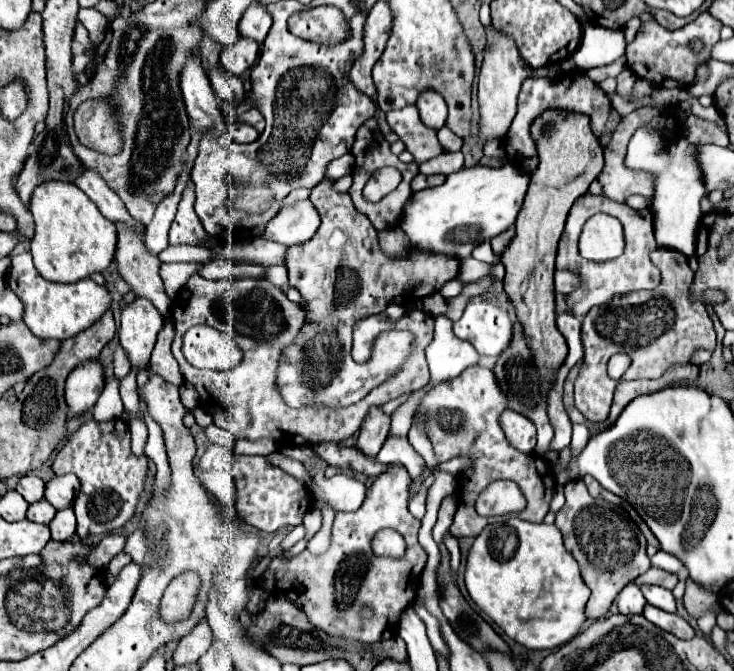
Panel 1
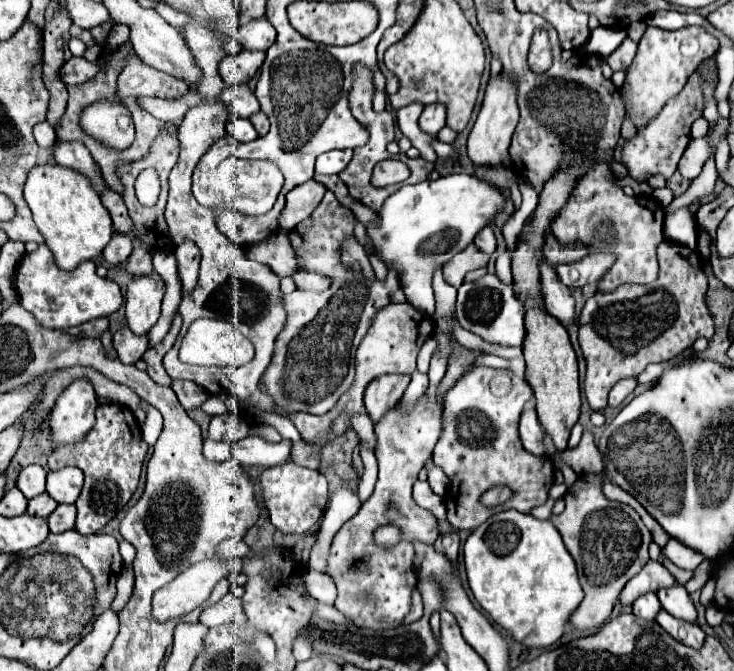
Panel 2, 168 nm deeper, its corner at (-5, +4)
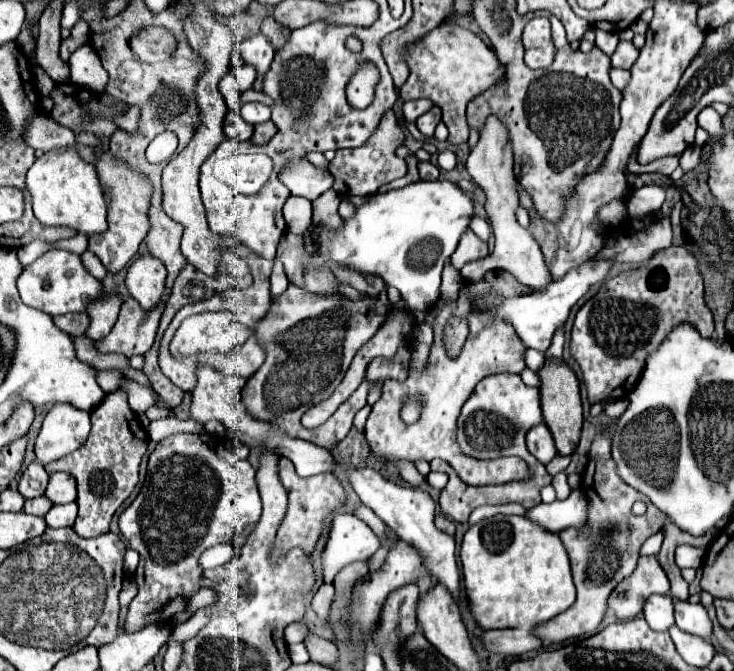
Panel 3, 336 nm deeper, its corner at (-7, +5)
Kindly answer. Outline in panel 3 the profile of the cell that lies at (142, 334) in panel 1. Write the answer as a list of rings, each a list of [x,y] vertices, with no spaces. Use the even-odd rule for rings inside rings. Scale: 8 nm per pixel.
[[[141,255],[129,267],[125,283],[127,283],[131,297],[137,299],[145,311],[149,311],[161,299],[161,293],[165,287],[165,277],[167,277],[165,265],[157,257]]]

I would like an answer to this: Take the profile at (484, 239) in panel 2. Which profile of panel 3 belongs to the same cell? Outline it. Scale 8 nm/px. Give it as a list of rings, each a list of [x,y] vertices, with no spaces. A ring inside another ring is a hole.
[[[473,215],[473,219],[471,219],[469,227],[471,227],[471,229],[473,229],[473,233],[475,233],[479,239],[483,239],[483,241],[487,241],[487,239],[489,239],[489,235],[491,235],[491,227],[489,227],[489,223],[487,223],[485,219],[477,217],[477,215]]]

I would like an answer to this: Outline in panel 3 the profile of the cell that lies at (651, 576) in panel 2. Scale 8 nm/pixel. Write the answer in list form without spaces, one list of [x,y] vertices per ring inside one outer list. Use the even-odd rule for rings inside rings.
[[[655,555],[639,557],[635,571],[625,577],[609,595],[607,605],[613,609],[615,617],[621,621],[629,621],[643,611],[649,595],[669,593],[669,579],[661,569]]]

